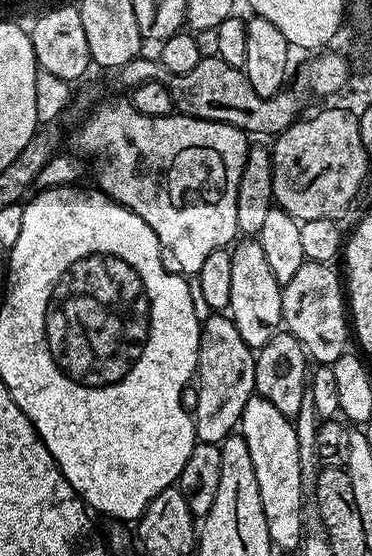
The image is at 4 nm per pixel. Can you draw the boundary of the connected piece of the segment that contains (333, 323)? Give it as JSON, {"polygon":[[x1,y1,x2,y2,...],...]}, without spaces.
{"polygon":[[305,259,304,265,286,282,280,289,282,294,282,318,284,319,283,327,308,353,309,357,317,365,330,366,339,356,345,355,349,351,348,340,350,344,350,316,346,311,346,292,342,287,342,276,339,271,336,272,331,263,322,261,312,261]]}

